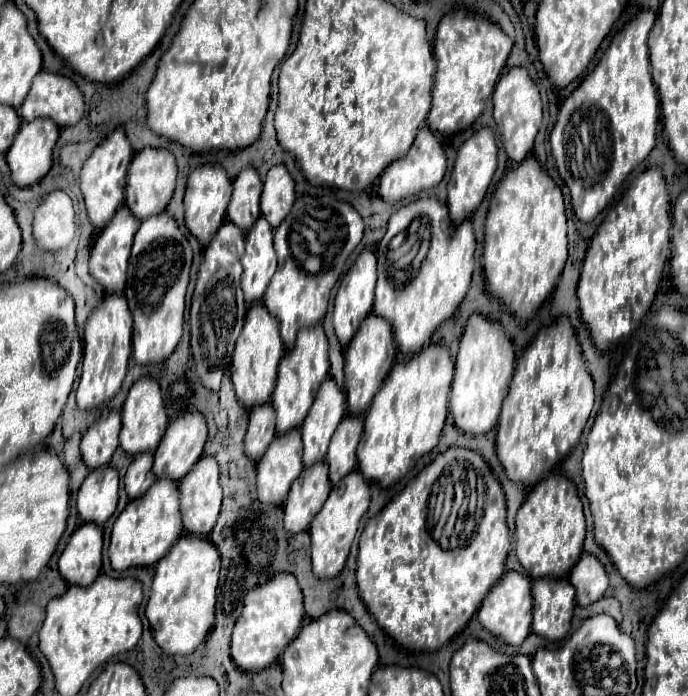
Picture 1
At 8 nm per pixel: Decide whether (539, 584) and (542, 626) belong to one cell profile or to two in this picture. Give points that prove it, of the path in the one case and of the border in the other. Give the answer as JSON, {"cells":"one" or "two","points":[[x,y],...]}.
{"cells":"one","points":[[538,624]]}

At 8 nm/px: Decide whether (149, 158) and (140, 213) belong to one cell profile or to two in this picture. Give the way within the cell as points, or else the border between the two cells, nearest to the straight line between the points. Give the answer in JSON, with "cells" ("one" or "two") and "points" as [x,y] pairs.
{"cells":"one","points":[[146,186]]}

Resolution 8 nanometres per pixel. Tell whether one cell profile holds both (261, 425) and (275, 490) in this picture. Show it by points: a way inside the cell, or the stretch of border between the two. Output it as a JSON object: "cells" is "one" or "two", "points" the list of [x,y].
{"cells":"two","points":[[256,463],[262,458],[262,455],[264,455],[264,453],[268,450],[270,443],[274,441],[277,434]]}

